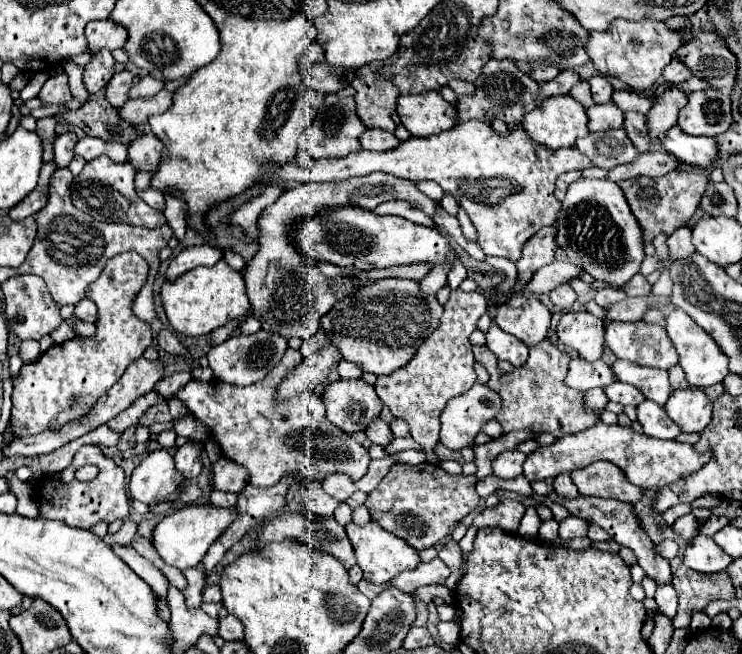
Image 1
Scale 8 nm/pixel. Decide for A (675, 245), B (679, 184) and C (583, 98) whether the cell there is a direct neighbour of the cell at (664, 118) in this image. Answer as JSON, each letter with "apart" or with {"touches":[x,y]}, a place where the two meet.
{"A":"apart","B":"apart","C":"apart"}

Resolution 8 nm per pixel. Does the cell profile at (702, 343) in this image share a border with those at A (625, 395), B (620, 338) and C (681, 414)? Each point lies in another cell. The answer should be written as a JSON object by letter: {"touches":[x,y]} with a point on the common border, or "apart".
{"A":"apart","B":{"touches":[672,343]},"C":{"touches":[696,387]}}

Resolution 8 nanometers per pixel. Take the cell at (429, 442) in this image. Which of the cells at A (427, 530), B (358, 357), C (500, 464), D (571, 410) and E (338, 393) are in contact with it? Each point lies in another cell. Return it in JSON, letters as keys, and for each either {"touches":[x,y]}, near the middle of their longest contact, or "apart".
{"A":{"touches":[431,463]},"B":{"touches":[418,348]},"C":"apart","D":{"touches":[473,353]},"E":{"touches":[377,395]}}

